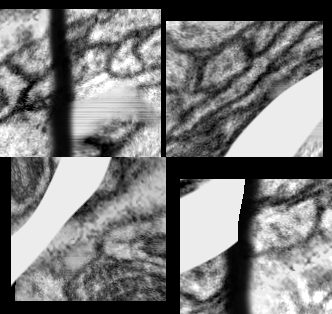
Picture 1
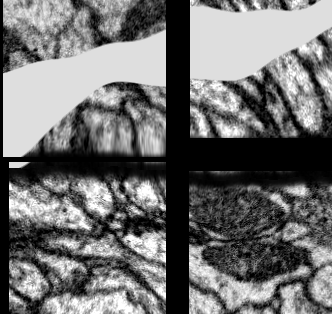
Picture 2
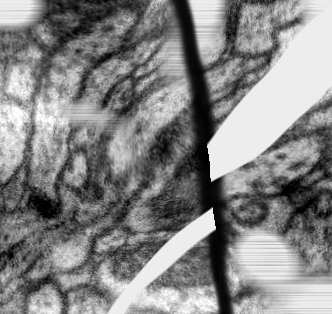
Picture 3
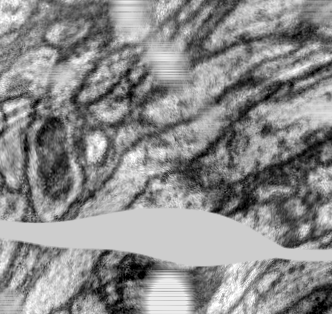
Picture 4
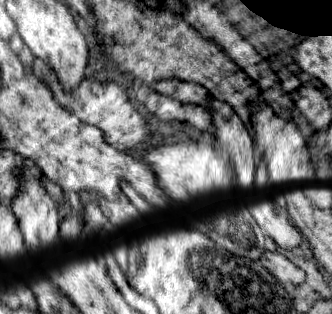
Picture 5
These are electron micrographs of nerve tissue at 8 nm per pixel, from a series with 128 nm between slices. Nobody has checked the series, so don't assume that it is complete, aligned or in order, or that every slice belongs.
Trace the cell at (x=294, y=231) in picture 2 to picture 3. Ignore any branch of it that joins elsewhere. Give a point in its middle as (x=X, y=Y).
(x=109, y=244)

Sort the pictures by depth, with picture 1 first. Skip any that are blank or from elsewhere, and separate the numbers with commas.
1, 5, 2, 3, 4

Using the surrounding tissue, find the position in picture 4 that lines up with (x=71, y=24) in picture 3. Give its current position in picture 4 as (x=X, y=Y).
(x=92, y=13)

